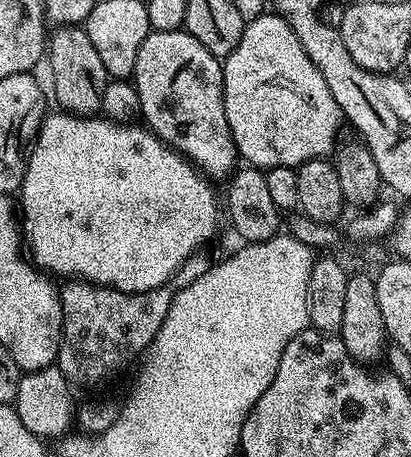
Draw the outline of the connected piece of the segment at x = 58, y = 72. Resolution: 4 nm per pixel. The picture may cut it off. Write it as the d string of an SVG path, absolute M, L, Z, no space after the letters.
M64 26L55 31L56 35L51 35L50 49L46 54L46 66L52 69L52 90L56 93L56 102L61 111L75 114L77 116L92 116L100 110L100 97L104 91L106 83L109 81L106 68L102 64L102 59L94 49L94 44L90 44L90 36L80 26Z

